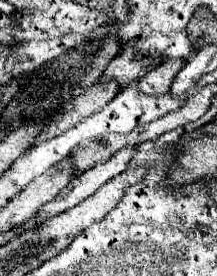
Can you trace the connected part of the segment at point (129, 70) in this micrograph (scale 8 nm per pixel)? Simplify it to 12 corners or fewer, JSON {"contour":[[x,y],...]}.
{"contour":[[133,48],[115,56],[99,82],[119,88],[141,80],[159,66],[155,58],[133,60]]}

